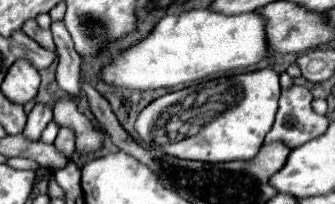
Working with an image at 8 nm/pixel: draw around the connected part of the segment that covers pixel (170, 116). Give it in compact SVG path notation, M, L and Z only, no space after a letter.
M271 68L205 80L153 100L139 114L135 130L147 146L161 148L175 158L201 162L251 160L273 126L279 92L279 74Z

